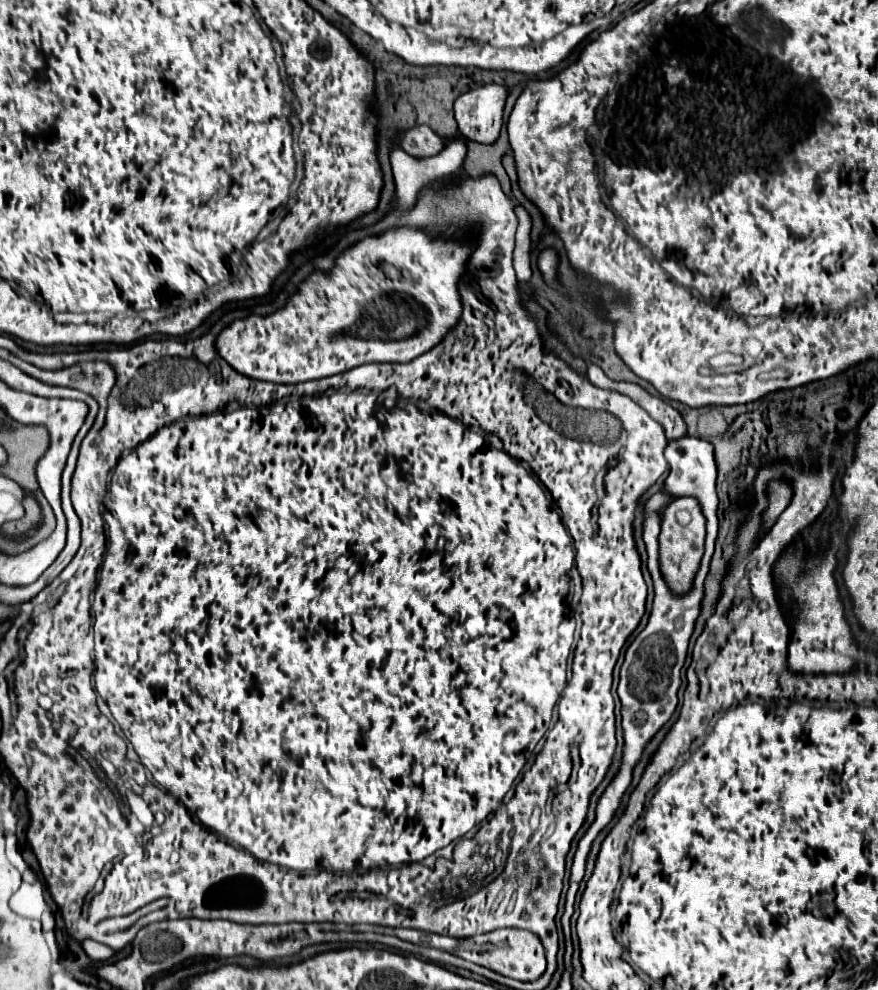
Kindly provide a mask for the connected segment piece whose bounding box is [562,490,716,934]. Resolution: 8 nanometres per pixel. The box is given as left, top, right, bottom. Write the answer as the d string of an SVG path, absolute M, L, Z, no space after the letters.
M656 492L654 496L650 496L644 502L644 522L642 522L642 540L646 544L646 552L648 552L648 570L654 582L654 602L652 602L652 612L648 618L646 628L634 638L634 642L628 646L626 650L626 658L624 664L620 668L620 682L618 682L618 696L622 702L622 730L624 730L624 762L622 768L618 772L618 778L614 784L610 784L606 788L606 792L602 794L600 802L598 802L598 810L596 810L596 820L592 822L592 826L586 830L586 834L582 836L576 856L574 856L574 864L572 864L572 872L570 872L570 888L566 894L566 912L562 916L562 930L564 934L570 934L570 916L574 912L574 898L578 892L578 886L584 878L584 870L586 870L586 860L592 848L592 842L596 840L596 836L610 824L610 820L614 818L620 800L624 796L624 792L628 790L630 782L632 782L632 770L634 764L640 760L640 752L644 746L640 744L648 744L654 734L670 720L670 716L676 710L678 698L676 692L680 688L680 668L684 666L686 660L686 650L688 650L688 640L690 634L694 630L694 622L700 614L700 604L704 598L704 578L708 574L708 564L714 552L714 540L716 538L706 538L706 552L700 564L700 570L696 574L694 586L686 596L670 596L670 590L664 586L662 574L658 570L658 534L660 534L660 518L662 512L666 508L666 504L670 504L672 496L662 492Z

